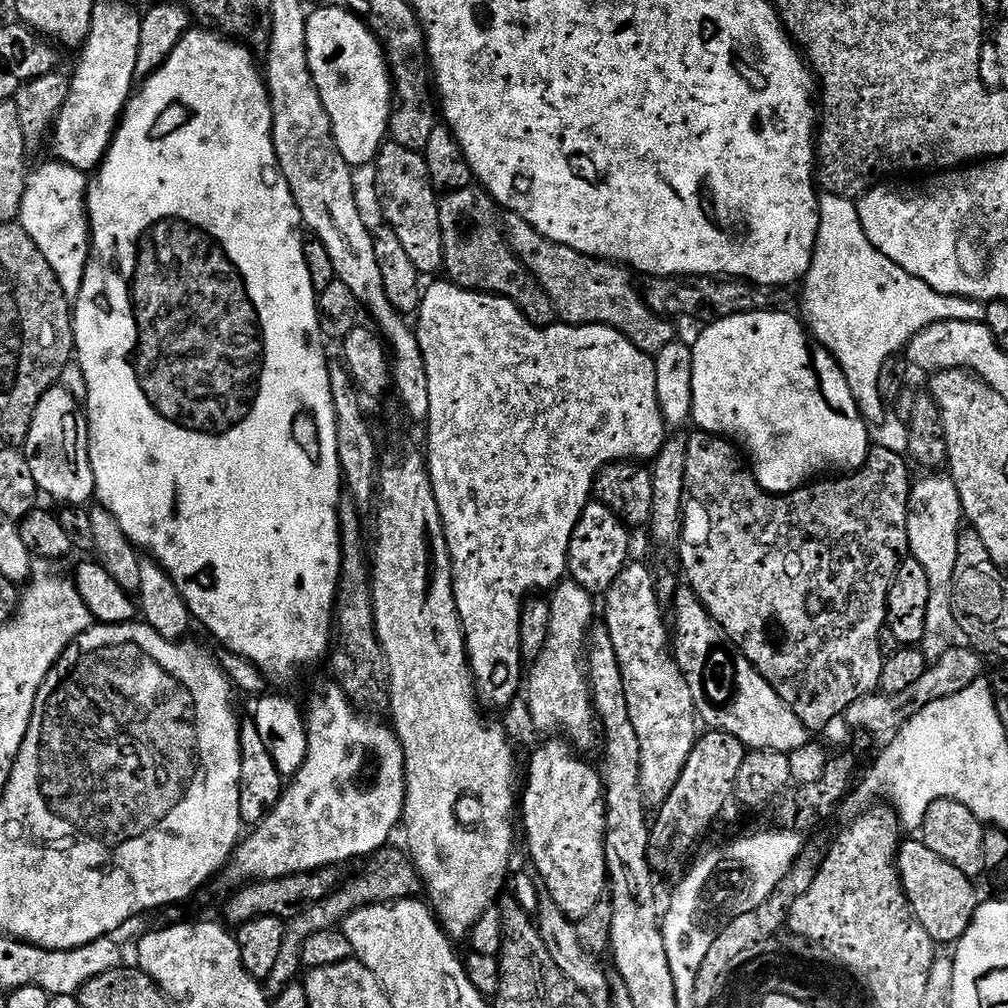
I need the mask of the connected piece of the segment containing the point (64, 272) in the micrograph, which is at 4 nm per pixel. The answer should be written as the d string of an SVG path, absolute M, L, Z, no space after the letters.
M59 160L51 161L27 175L18 223L54 270L62 292L68 299L74 300L81 292L91 252L91 227L87 214L90 180L87 173L72 165Z

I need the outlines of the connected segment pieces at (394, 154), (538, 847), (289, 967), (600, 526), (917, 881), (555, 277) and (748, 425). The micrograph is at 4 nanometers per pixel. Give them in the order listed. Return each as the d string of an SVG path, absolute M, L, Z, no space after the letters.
M388 142L381 148L379 156L374 161L376 168L376 192L380 195L380 208L384 211L383 223L388 224L394 234L398 234L410 262L414 262L414 270L420 272L421 277L432 278L435 272L444 272L444 251L442 250L442 226L438 223L440 201L438 190L432 185L430 170L426 170L423 155L414 150L406 150L406 146Z
M548 738L544 741L545 744L528 760L528 781L524 784L524 836L528 839L528 856L536 867L534 872L543 891L554 898L554 902L558 902L558 910L562 910L562 914L577 922L586 918L594 910L594 906L605 899L608 888L608 867L604 857L604 782L601 773L596 773L584 761L587 759L574 754L571 743L560 738Z
M386 846L375 853L364 874L348 879L336 888L330 895L304 910L298 918L288 920L285 925L285 936L282 938L282 950L275 961L274 970L266 981L266 991L269 997L280 996L289 984L293 983L302 972L302 953L306 938L310 938L324 929L337 927L353 912L354 909L365 908L372 904L392 903L419 895L422 890L422 881L411 857L403 849Z
M590 502L576 523L567 552L569 577L593 596L602 596L627 565L631 533L612 511L597 502Z
M920 838L905 839L901 843L900 850L896 853L896 869L900 872L904 893L918 922L922 922L922 926L926 926L926 934L930 934L930 938L940 946L944 946L944 944L952 946L961 940L972 924L978 907L976 888L972 885L975 884L973 877L962 874L962 870L958 870L958 866L950 866L950 862L946 862L946 858L938 858L938 854L934 854L934 850L930 850L930 846L926 846L923 839Z
M513 212L503 217L502 227L512 252L526 266L526 270L530 270L542 290L550 294L550 302L554 302L554 310L563 323L573 326L601 324L613 328L634 342L638 350L649 354L659 352L677 339L678 334L672 329L673 321L654 314L654 310L646 306L641 289L632 281L633 273L625 265L602 260L598 256L587 256L570 246L550 242L550 238L538 234L526 218L518 218L518 214Z
M780 311L747 312L715 320L691 345L691 423L696 423L699 431L723 436L743 449L756 481L768 492L777 494L798 490L821 474L855 472L864 465L870 451L870 425L854 402L854 394L835 356L821 344L810 342L805 325L797 317L796 321L790 313Z

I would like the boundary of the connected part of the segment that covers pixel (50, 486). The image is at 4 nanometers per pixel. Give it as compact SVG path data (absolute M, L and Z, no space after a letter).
M57 386L39 400L31 420L24 453L40 490L66 506L82 506L95 497L96 483L88 452L88 420L80 402L67 389Z

